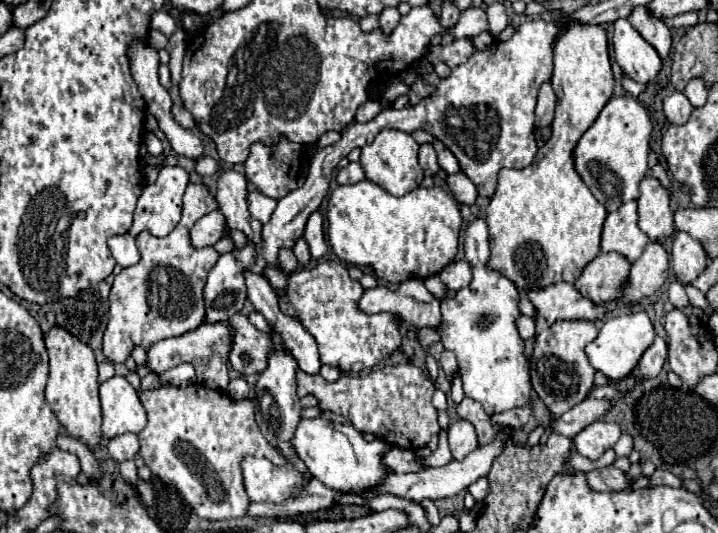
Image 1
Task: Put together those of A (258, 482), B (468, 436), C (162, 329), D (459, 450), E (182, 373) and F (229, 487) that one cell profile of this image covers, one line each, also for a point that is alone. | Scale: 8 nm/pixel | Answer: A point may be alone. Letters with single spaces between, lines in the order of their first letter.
A
B D
C
E
F

